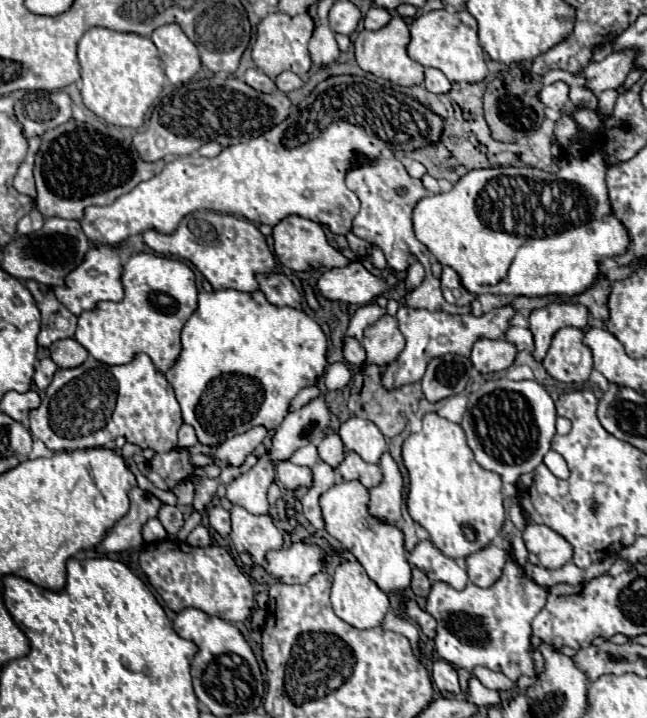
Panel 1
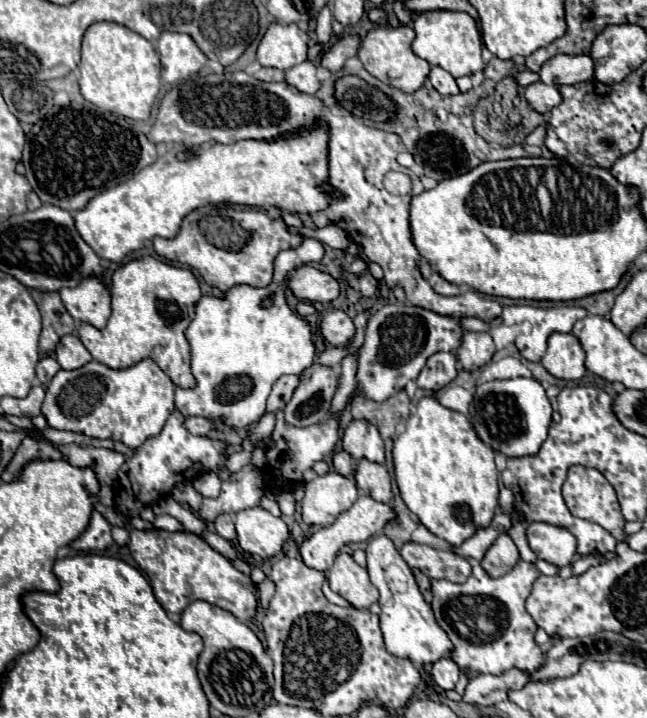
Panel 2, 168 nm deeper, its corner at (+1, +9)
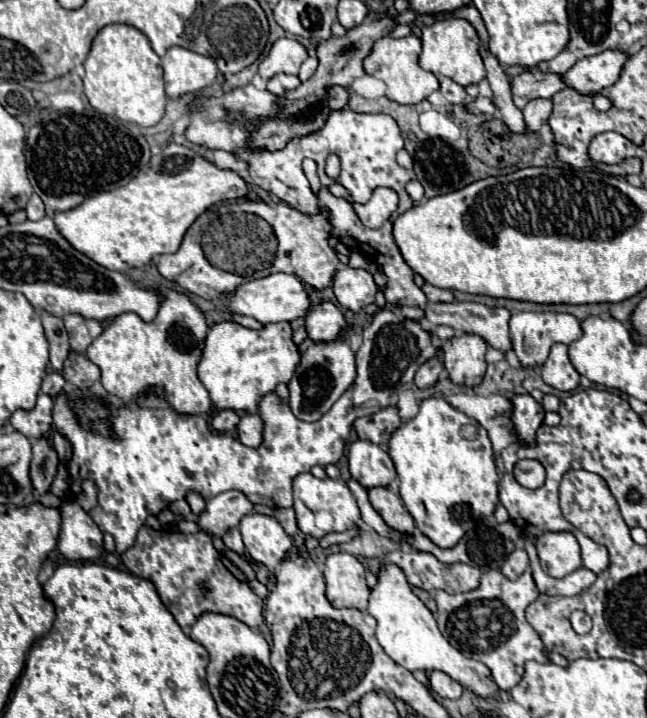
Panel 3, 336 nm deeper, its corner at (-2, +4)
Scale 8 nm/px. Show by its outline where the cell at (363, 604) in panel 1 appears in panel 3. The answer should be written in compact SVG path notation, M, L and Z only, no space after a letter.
M333 553L325 561L327 599L335 607L367 609L369 587L365 581L365 567L349 553Z

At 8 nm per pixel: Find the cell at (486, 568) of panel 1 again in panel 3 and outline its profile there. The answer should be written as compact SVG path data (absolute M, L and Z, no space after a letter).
M519 545L519 547L515 547L515 551L505 559L505 563L503 563L503 567L501 567L501 573L503 573L507 579L517 579L527 567L529 567L527 551Z

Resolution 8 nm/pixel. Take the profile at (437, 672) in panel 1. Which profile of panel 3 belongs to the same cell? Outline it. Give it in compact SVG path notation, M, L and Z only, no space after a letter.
M431 671L429 687L439 697L447 697L447 699L459 699L463 695L463 685L459 681L455 681L455 679L451 679L443 671Z

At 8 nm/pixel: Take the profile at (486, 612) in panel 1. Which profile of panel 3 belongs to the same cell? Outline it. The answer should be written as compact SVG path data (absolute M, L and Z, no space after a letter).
M487 571L481 575L479 587L473 591L449 595L439 589L435 593L437 625L455 649L491 669L491 679L499 689L511 691L515 683L523 679L523 667L527 661L549 663L539 633L525 619L525 609L537 599L537 595L539 591L531 571L525 571L515 581L503 577L499 571Z

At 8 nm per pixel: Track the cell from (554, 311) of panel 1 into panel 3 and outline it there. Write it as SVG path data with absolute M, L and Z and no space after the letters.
M535 311L515 313L515 315L511 315L509 329L511 329L513 351L517 353L523 367L541 367L547 361L549 349L553 343L567 345L567 343L579 339L579 335L583 335L579 319L575 319L569 313L535 313Z

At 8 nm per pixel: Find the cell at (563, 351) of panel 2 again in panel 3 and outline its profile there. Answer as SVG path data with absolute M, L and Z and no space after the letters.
M555 343L551 347L549 359L541 367L541 377L547 385L551 385L553 389L559 389L559 391L573 391L575 387L579 387L581 375L575 371L575 367L567 355L567 345Z

